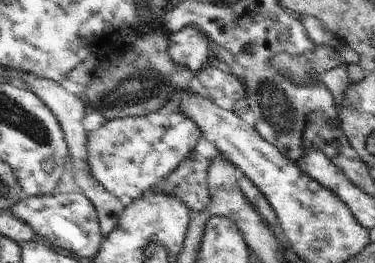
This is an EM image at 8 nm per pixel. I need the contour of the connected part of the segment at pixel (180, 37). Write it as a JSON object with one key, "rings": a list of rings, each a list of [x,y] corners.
{"rings":[[[187,25],[171,34],[169,39],[169,55],[173,63],[183,65],[195,73],[211,63],[212,44],[199,26]]]}

